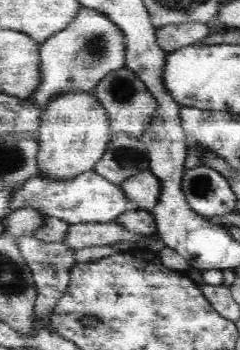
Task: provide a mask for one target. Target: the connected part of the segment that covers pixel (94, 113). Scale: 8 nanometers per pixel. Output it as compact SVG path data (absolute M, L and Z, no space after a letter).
M70 91L50 99L41 113L38 129L37 171L41 177L54 181L68 181L93 170L103 157L114 133L109 130L109 117L92 93Z

